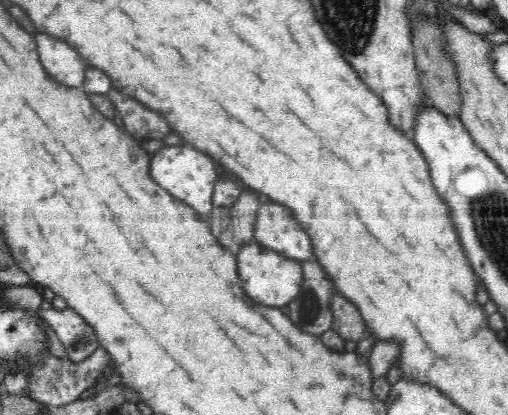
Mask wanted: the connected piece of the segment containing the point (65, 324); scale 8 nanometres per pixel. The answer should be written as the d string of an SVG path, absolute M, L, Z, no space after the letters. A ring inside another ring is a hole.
M70 308L41 310L41 319L53 328L63 343L69 360L81 362L89 358L98 347L93 328Z

